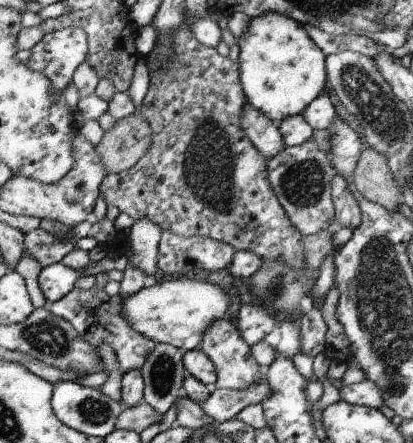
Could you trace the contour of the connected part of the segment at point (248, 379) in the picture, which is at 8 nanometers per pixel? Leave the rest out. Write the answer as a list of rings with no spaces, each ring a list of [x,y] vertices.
[[[228,318],[215,320],[207,330],[209,332],[203,336],[199,349],[213,362],[217,374],[217,381],[212,386],[214,389],[245,390],[251,384],[261,382],[260,367],[253,358],[251,346],[241,339],[238,328]]]

